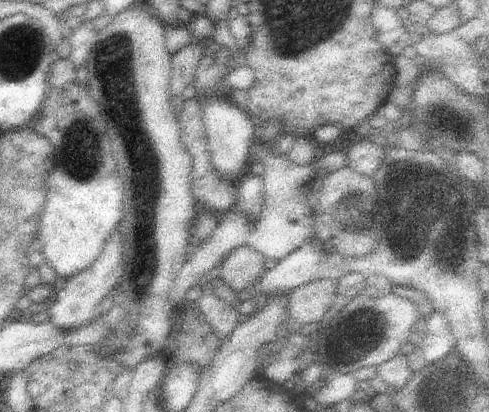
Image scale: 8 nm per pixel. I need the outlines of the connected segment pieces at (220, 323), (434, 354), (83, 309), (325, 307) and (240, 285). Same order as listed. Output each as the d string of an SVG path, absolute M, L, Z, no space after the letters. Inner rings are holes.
M206 283L202 286L201 297L196 301L200 314L209 324L210 329L219 341L225 341L238 326L241 316L229 303L215 296L211 284Z
M437 311L431 312L425 318L425 324L427 326L425 326L423 342L419 344L419 349L422 351L424 363L433 364L454 350L454 339L449 326L445 324L443 314L439 314Z
M115 230L105 244L97 260L82 272L66 280L65 286L54 298L54 303L47 310L49 321L59 329L71 331L75 327L90 324L99 317L99 304L111 294L116 294L123 272L124 261L122 254L122 237L120 231Z
M316 279L288 294L288 316L295 325L323 323L334 300L338 280Z
M241 246L236 250L233 250L218 266L221 270L220 280L225 283L232 291L235 291L237 295L245 290L249 290L255 286L256 282L261 279L261 276L266 272L265 260L263 256L256 252L253 248L249 246Z

